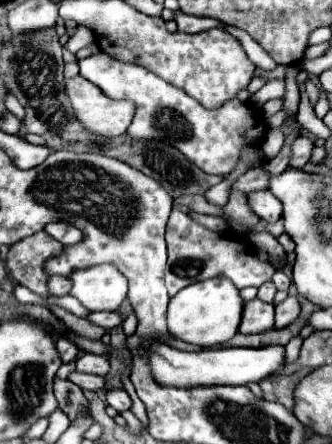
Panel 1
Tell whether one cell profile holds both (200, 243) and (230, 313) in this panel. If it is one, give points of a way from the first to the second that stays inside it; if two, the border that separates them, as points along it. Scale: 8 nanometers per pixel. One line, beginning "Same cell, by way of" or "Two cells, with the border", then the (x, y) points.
Two cells, with the border (171, 297), (174, 297), (182, 288), (191, 286), (197, 281), (219, 277), (228, 278), (239, 289)

